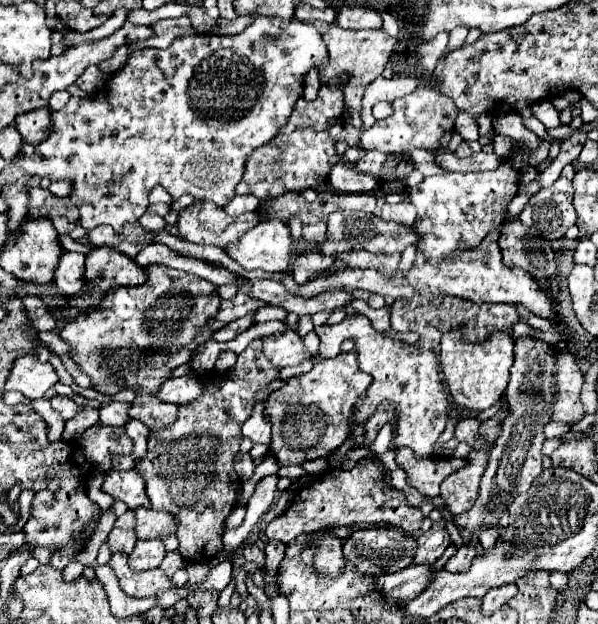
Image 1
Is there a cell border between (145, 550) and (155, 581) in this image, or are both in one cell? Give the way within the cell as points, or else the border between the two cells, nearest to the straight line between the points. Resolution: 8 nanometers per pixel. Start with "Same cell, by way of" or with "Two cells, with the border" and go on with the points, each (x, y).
Two cells, with the border (129, 554), (128, 563), (134, 571), (142, 572), (160, 568)

